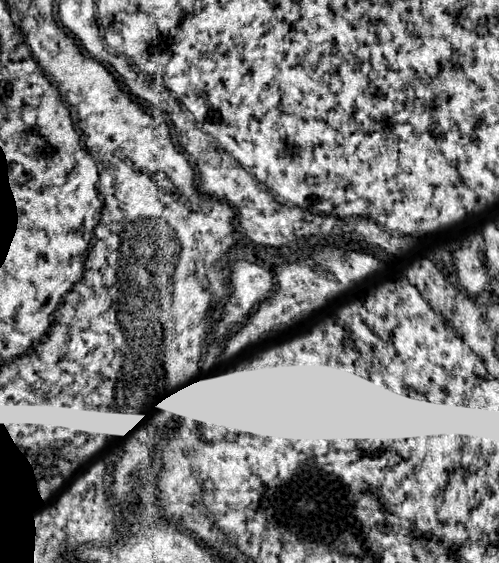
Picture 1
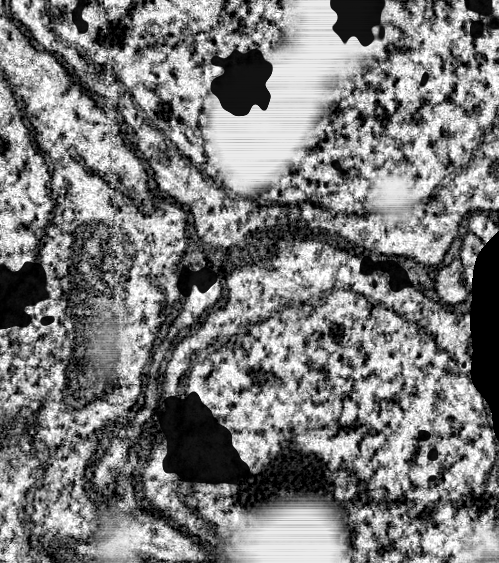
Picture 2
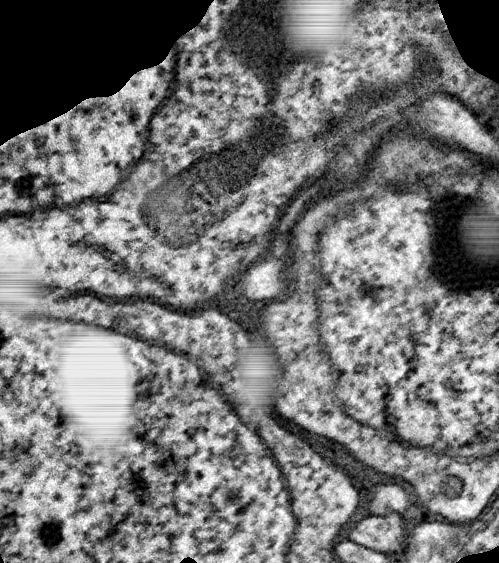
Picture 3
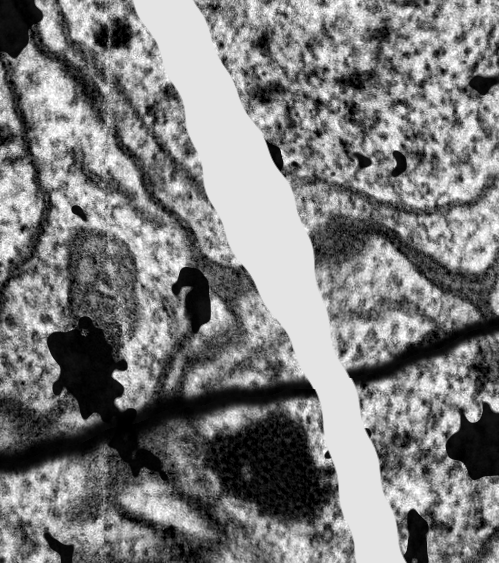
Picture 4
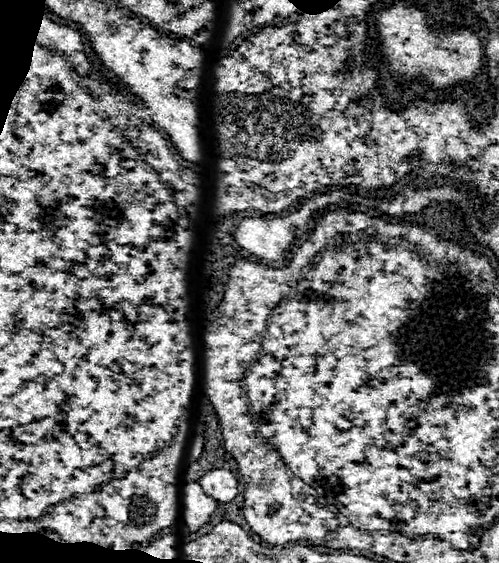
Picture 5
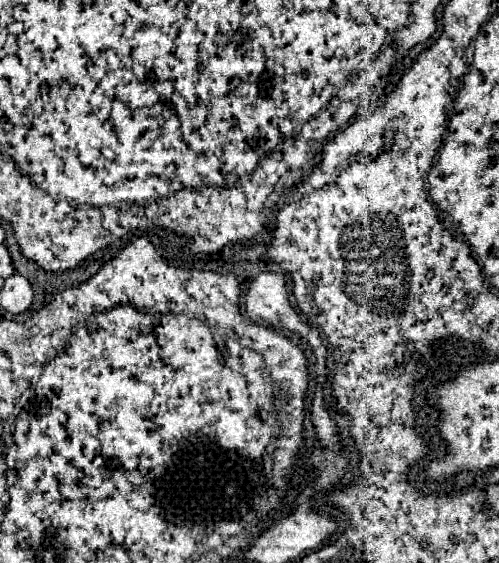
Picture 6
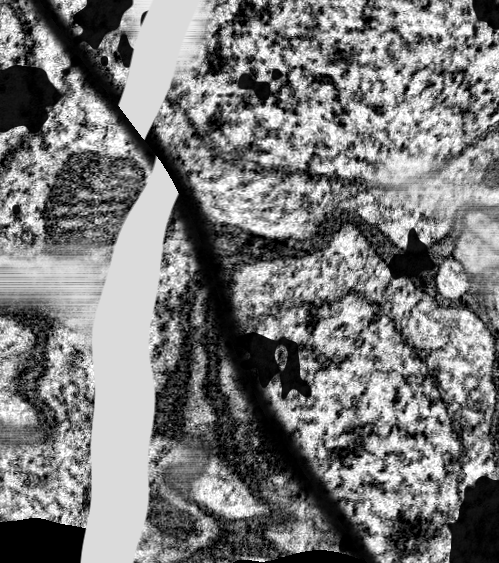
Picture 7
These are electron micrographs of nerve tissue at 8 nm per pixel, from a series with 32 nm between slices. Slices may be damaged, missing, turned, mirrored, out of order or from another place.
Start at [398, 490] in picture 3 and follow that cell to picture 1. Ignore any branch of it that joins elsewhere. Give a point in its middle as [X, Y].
[469, 265]

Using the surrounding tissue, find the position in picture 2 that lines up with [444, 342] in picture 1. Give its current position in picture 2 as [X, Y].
[418, 346]

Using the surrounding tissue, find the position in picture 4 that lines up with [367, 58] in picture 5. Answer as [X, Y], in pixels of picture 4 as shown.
[24, 399]

